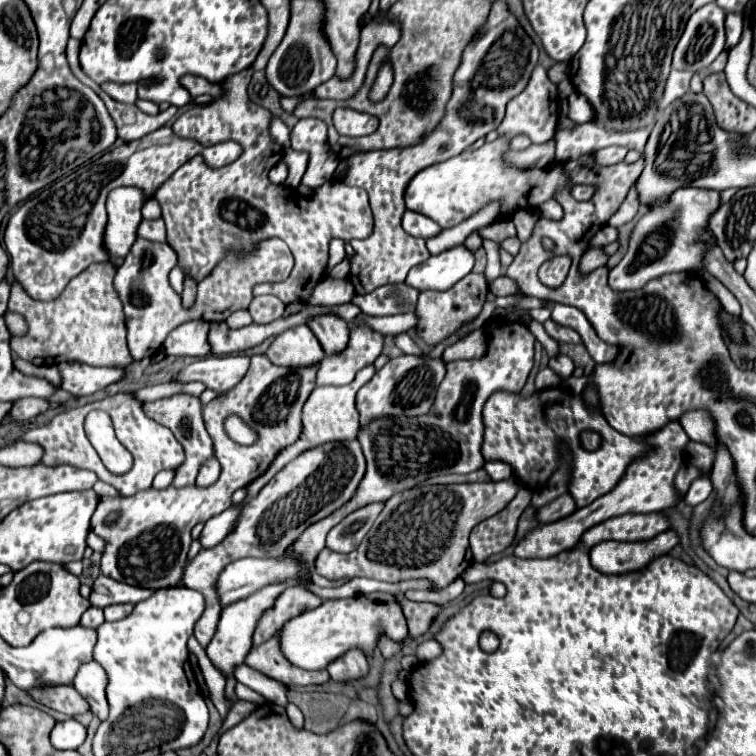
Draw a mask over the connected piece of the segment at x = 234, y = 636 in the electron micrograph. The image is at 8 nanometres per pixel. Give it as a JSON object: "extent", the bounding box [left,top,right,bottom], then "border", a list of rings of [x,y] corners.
{"extent":[207,582,295,676],"border":[[[283,582],[283,584],[277,584],[277,586],[267,586],[255,594],[251,594],[249,598],[245,600],[239,600],[235,604],[229,604],[223,608],[221,612],[221,620],[219,620],[219,626],[217,626],[217,632],[213,636],[213,640],[209,642],[207,646],[207,656],[209,660],[213,662],[213,666],[225,676],[235,676],[235,668],[239,664],[243,664],[243,656],[247,656],[247,652],[251,650],[251,636],[253,636],[253,630],[255,630],[255,624],[261,616],[263,610],[271,608],[271,604],[275,602],[275,598],[287,588],[287,586],[295,586],[295,582]]]}

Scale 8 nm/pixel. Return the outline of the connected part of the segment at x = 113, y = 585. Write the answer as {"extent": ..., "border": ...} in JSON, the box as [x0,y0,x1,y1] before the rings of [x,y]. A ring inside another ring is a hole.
{"extent":[89,576,155,608],"border":[[[99,576],[93,584],[89,602],[91,602],[91,606],[105,608],[111,604],[125,604],[125,602],[137,604],[137,602],[147,600],[147,596],[153,596],[153,594],[155,594],[155,590],[129,586],[129,584],[117,582],[117,580],[107,578],[107,576]]]}

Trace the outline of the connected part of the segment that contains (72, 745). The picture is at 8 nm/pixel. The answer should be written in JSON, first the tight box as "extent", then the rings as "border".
{"extent":[51,718,87,750],"border":[[[75,718],[57,722],[51,732],[51,744],[55,744],[57,750],[75,750],[85,742],[85,738],[87,738],[87,728]]]}

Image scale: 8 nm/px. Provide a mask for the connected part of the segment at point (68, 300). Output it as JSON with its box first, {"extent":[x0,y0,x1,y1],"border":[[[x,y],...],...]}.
{"extent":[7,262,133,368],"border":[[[111,262],[91,264],[75,276],[59,298],[43,302],[33,300],[15,280],[7,312],[21,314],[27,322],[27,334],[11,336],[11,350],[33,362],[37,358],[67,358],[91,366],[125,368],[133,362],[127,346],[127,328],[121,300],[113,290],[115,266]]]}

